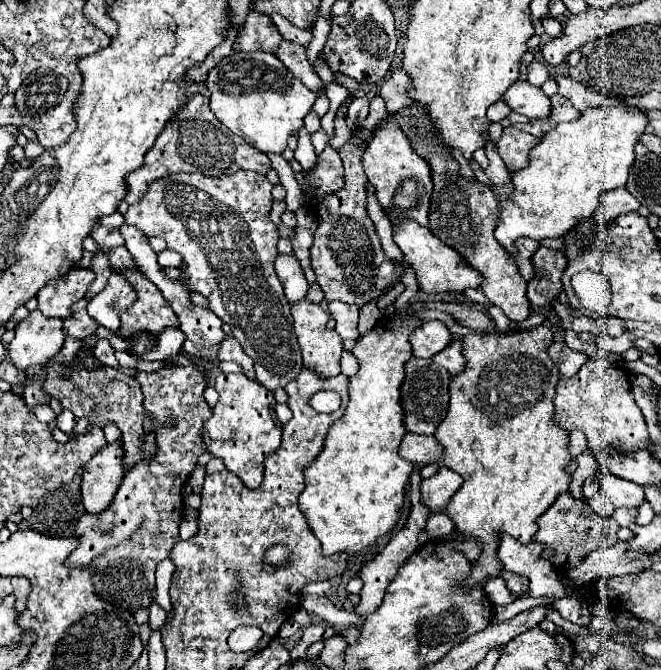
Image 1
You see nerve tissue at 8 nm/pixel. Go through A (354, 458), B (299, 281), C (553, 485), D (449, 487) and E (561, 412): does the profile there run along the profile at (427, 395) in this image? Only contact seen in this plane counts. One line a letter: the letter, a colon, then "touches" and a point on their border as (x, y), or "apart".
A: touches (400, 395)
B: apart
C: touches (447, 406)
D: apart
E: apart

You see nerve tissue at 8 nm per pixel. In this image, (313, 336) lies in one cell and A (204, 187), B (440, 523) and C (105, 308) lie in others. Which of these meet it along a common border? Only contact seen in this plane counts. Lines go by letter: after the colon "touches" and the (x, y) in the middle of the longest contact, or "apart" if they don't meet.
A: touches (296, 335)
B: apart
C: apart

